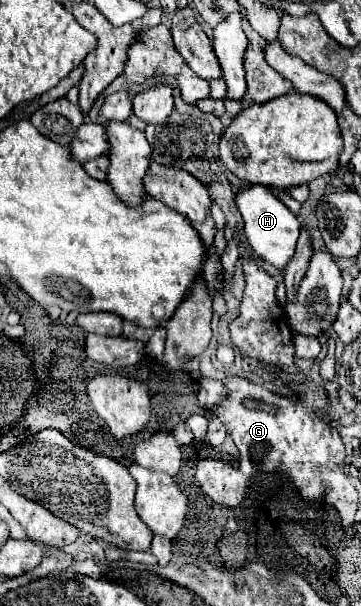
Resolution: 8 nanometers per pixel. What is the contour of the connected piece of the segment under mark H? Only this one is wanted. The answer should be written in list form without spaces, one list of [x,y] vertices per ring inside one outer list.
[[[265,186],[241,188],[235,196],[235,204],[245,220],[245,236],[249,240],[251,248],[255,250],[255,254],[259,258],[263,258],[265,262],[283,270],[295,252],[295,244],[297,244],[297,238],[301,232],[301,226],[299,226],[299,220],[295,218],[295,214],[289,212],[289,208],[283,202],[279,202],[273,196],[273,192]]]

